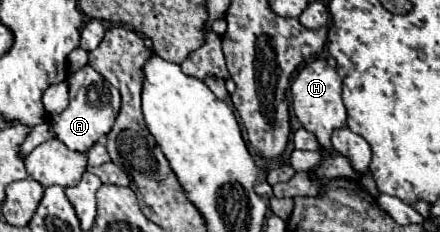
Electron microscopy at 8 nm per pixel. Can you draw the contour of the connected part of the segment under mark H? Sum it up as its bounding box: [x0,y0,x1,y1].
[291,59,347,171]

